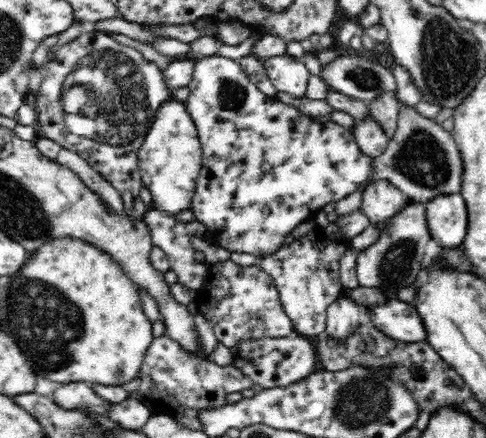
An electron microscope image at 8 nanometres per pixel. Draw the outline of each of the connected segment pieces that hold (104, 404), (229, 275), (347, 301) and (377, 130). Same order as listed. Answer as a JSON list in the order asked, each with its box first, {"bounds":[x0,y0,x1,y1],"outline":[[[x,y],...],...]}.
[{"bounds":[50,382,112,416],"outline":[[[87,382],[62,383],[60,388],[54,390],[50,396],[58,406],[72,411],[78,411],[80,407],[90,409],[92,413],[107,416],[107,410],[112,404],[98,397]]]},{"bounds":[194,259,294,349],"outline":[[[230,259],[210,264],[203,287],[194,295],[198,310],[212,324],[216,339],[228,349],[242,340],[284,338],[294,334],[273,279],[258,264],[240,266]]]},{"bounds":[324,295,360,340],"outline":[[[346,295],[338,297],[327,308],[324,335],[333,340],[346,340],[360,326],[360,305]]]},{"bounds":[352,115,388,158],"outline":[[[371,115],[366,116],[365,119],[356,120],[352,131],[360,151],[366,156],[376,158],[388,146],[388,136]]]}]

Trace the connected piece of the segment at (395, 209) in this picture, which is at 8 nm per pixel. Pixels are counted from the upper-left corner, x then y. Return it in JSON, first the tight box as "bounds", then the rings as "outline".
{"bounds":[361,180,409,226],"outline":[[[375,180],[363,188],[361,212],[372,225],[379,226],[395,216],[408,201],[409,196],[389,180]]]}

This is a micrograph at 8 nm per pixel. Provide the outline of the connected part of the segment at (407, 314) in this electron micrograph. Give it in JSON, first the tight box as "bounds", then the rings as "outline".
{"bounds":[368,299,426,343],"outline":[[[390,299],[371,305],[368,316],[374,327],[393,340],[404,343],[426,341],[422,319],[412,303]]]}

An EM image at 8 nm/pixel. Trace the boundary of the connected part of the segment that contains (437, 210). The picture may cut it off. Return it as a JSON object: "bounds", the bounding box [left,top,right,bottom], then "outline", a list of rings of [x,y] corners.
{"bounds":[424,194,468,248],"outline":[[[441,194],[424,206],[429,234],[438,247],[459,248],[468,232],[468,208],[462,195]]]}

